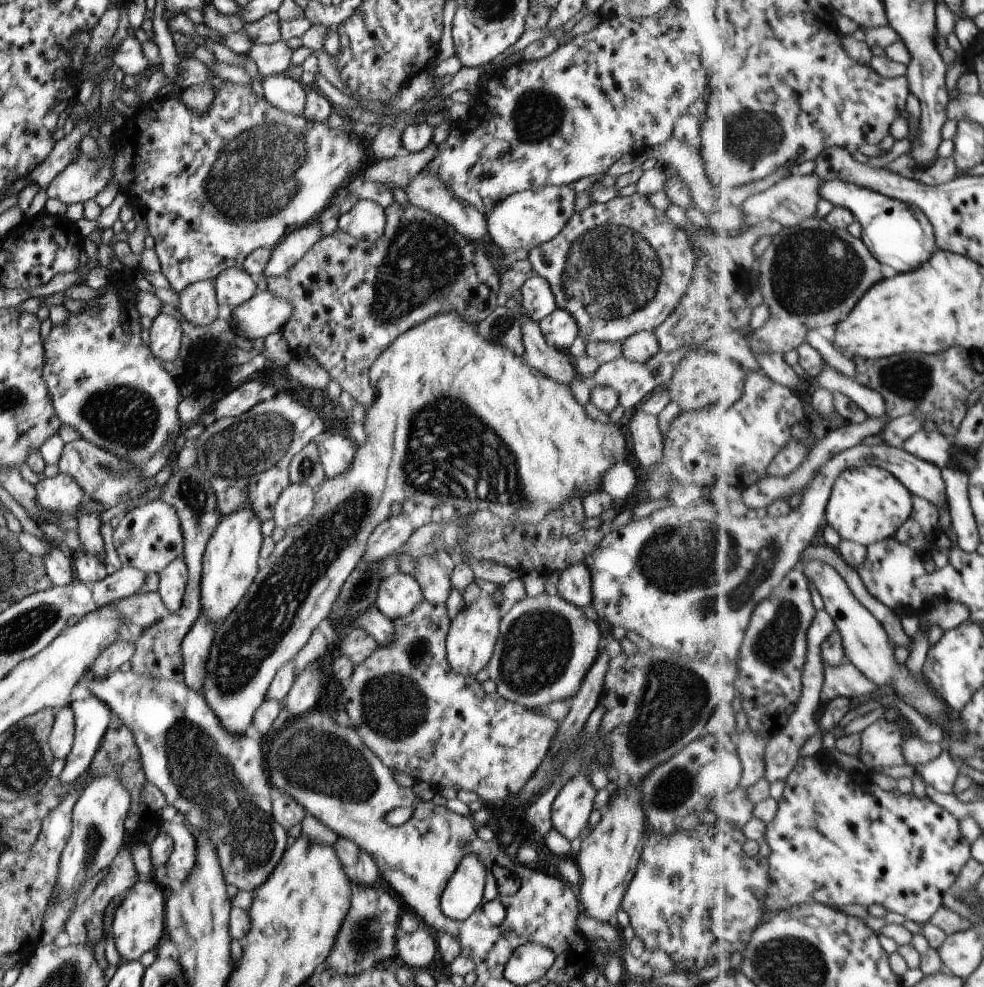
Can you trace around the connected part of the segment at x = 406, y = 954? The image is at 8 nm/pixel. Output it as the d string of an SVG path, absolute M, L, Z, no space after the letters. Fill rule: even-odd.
M424 925L412 934L399 933L397 960L413 971L428 969L436 956L436 935Z

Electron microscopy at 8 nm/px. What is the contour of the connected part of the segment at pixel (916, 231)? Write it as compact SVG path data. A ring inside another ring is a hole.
M822 182L822 196L836 207L852 210L862 224L862 238L874 256L886 266L892 266L898 273L906 274L920 270L932 261L939 249L937 232L928 214L921 207L883 195L869 187L850 184L850 182Z

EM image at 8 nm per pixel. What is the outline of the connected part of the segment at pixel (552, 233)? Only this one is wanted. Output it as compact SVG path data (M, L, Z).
M568 186L542 187L517 192L498 200L486 212L488 236L506 253L527 250L556 238L575 213L576 192Z

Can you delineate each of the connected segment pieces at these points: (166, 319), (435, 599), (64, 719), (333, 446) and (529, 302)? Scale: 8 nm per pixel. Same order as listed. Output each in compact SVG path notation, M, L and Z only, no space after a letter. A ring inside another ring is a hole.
M160 313L150 328L150 352L162 365L164 362L173 362L178 358L180 344L182 344L182 328L180 321L170 314Z
M422 556L415 567L414 578L424 594L424 599L432 604L446 604L453 587L447 572L430 556Z
M64 707L56 712L54 726L50 732L50 746L54 758L65 759L74 746L76 738L76 724L74 724L74 712L71 707Z
M338 434L331 435L328 440L318 443L318 452L324 473L328 479L342 476L354 462L357 449L352 446L352 438Z
M538 274L532 276L519 288L524 314L530 320L539 322L556 310L557 304L546 278Z

